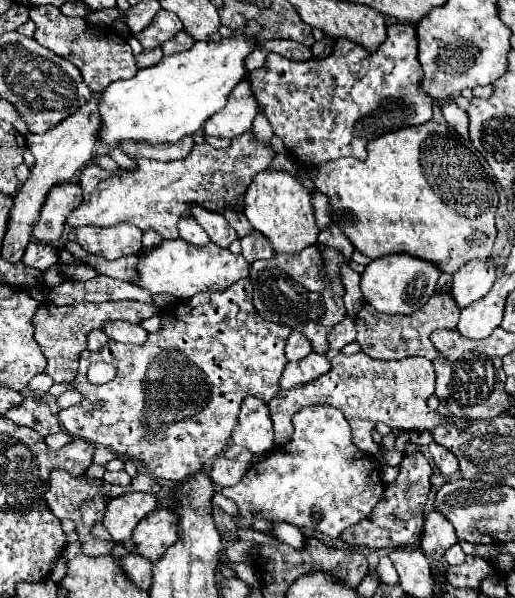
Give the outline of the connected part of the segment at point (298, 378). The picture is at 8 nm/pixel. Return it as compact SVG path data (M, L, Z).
M313 351L297 363L287 363L287 367L283 369L283 375L279 379L279 387L281 389L293 389L297 385L311 383L313 379L325 375L329 371L329 367L331 367L329 359L325 355L319 355Z

